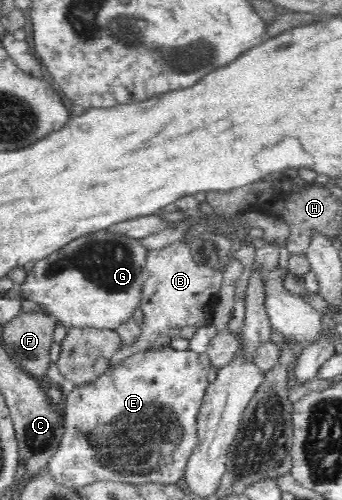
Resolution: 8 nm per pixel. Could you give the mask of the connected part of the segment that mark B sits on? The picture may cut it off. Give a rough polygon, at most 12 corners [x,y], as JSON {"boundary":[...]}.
{"boundary":[[177,241],[148,252],[141,332],[110,361],[190,340],[223,284]]}

